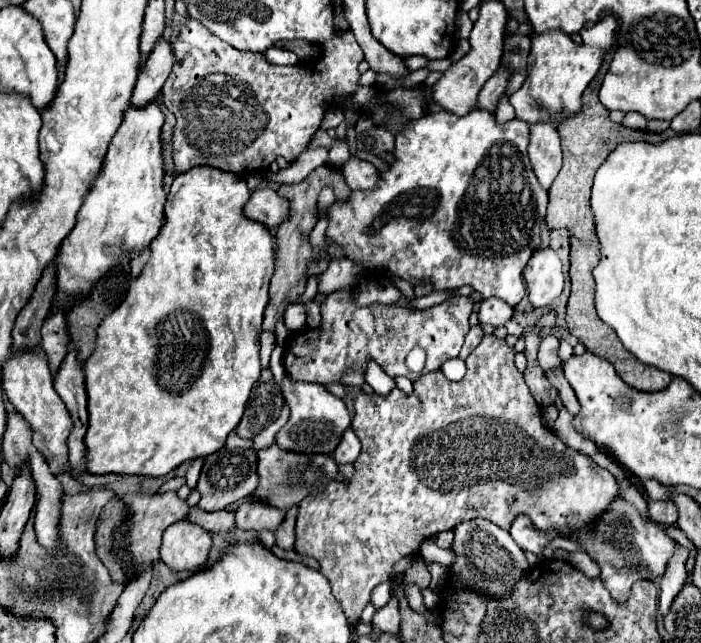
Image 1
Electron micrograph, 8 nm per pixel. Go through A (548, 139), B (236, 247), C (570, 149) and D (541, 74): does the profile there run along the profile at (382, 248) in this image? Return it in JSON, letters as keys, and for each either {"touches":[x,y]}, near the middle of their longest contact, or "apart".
{"A":{"touches":[531,164]},"B":"apart","C":{"touches":[546,207]},"D":{"touches":[522,120]}}

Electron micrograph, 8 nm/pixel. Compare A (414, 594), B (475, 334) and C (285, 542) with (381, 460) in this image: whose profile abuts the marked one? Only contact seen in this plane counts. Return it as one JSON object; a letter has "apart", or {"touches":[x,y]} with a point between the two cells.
{"A":"apart","B":{"touches":[475,348]},"C":{"touches":[294,528]}}

